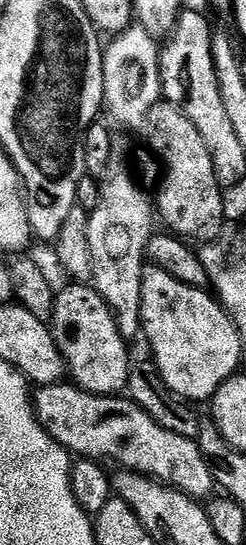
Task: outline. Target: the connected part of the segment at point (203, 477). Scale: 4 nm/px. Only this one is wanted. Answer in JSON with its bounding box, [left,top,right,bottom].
[31,383,215,499]

